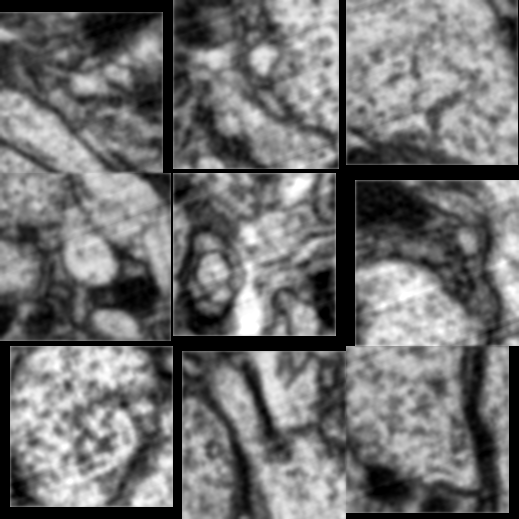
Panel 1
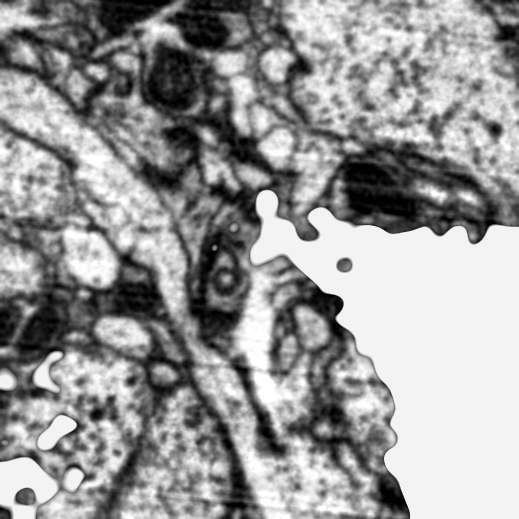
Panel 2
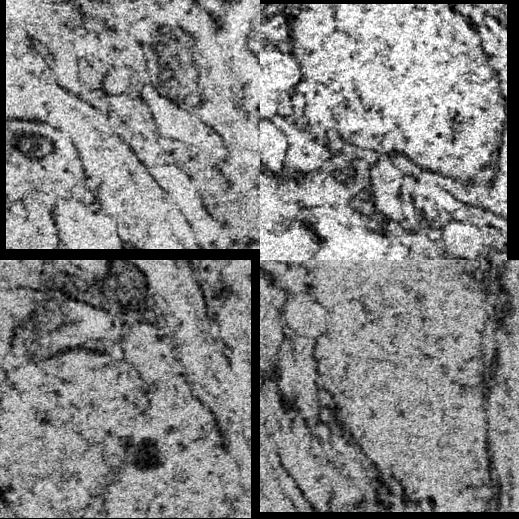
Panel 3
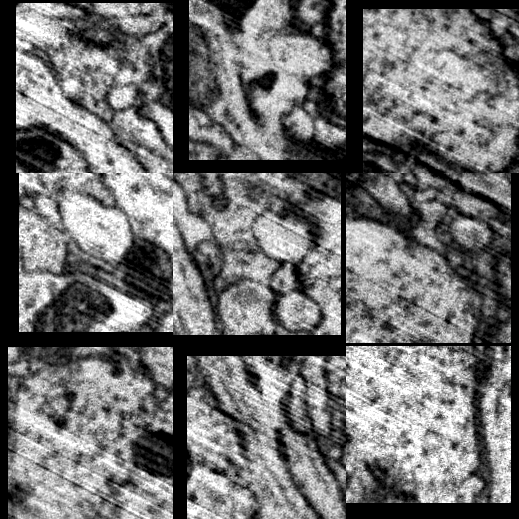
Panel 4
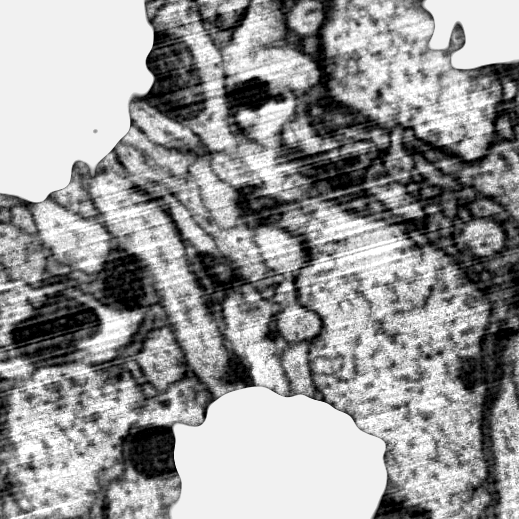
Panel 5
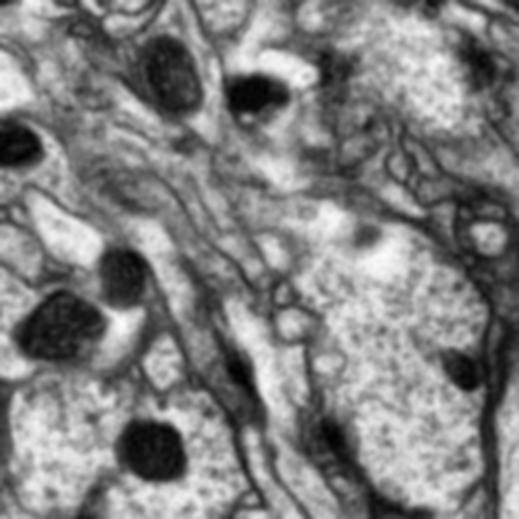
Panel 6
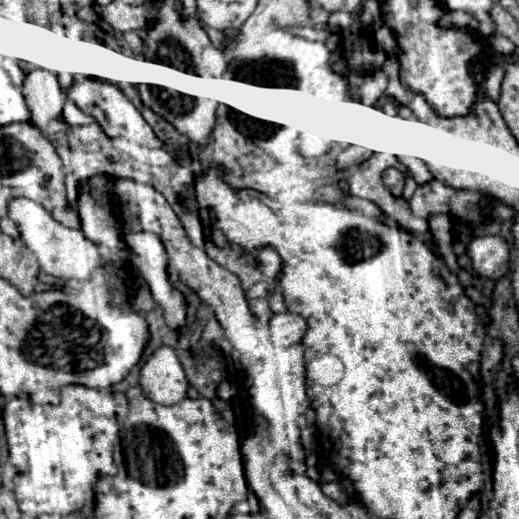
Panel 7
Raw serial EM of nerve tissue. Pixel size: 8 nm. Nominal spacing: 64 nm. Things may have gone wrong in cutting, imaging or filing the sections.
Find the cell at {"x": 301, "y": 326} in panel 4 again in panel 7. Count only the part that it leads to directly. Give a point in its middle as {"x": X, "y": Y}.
{"x": 286, "y": 329}

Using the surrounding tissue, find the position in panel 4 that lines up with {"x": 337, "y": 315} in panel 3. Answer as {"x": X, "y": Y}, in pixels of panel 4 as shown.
{"x": 332, "y": 312}

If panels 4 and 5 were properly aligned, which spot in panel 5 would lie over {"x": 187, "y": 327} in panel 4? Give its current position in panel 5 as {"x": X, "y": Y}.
{"x": 192, "y": 338}

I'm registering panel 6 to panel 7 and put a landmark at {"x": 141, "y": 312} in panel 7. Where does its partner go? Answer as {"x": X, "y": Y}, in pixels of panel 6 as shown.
{"x": 145, "y": 300}

